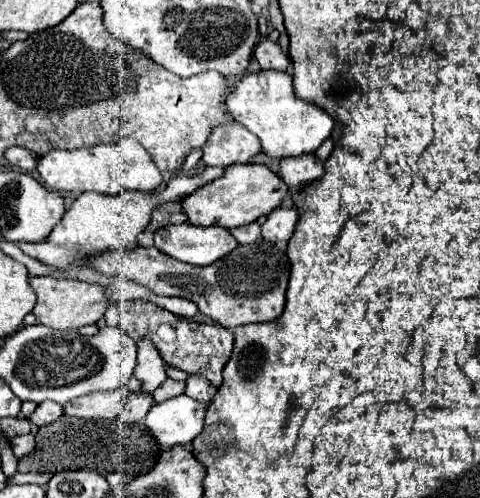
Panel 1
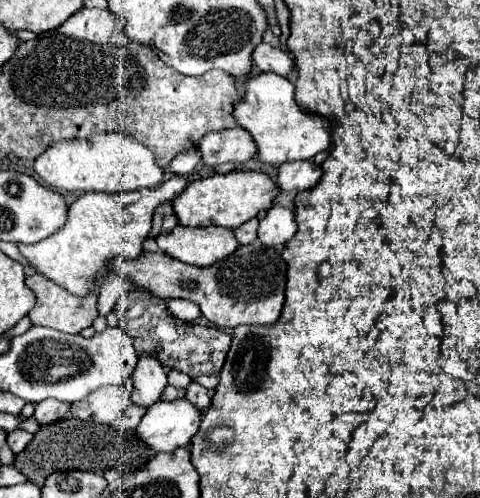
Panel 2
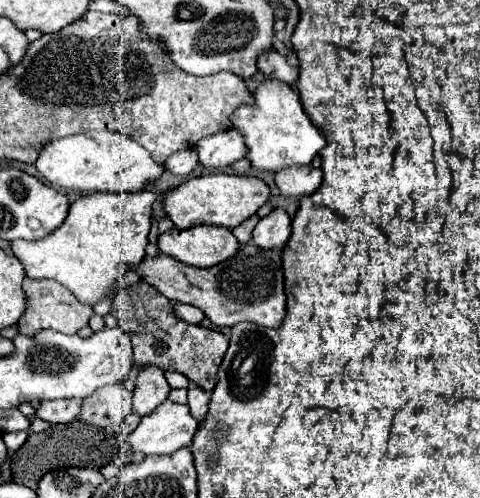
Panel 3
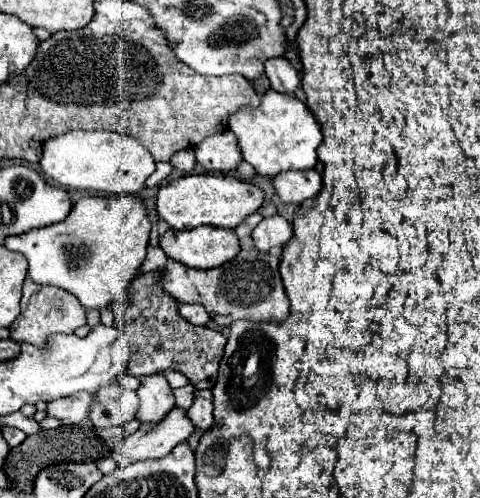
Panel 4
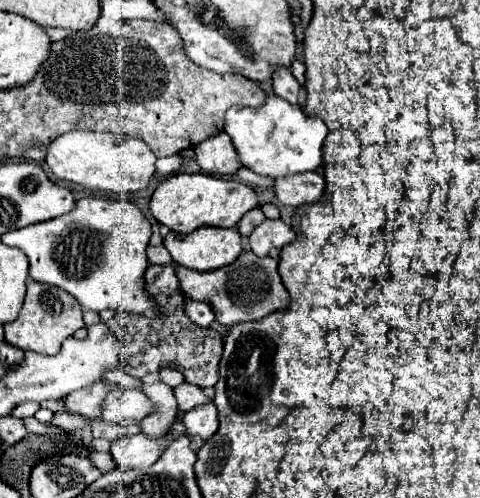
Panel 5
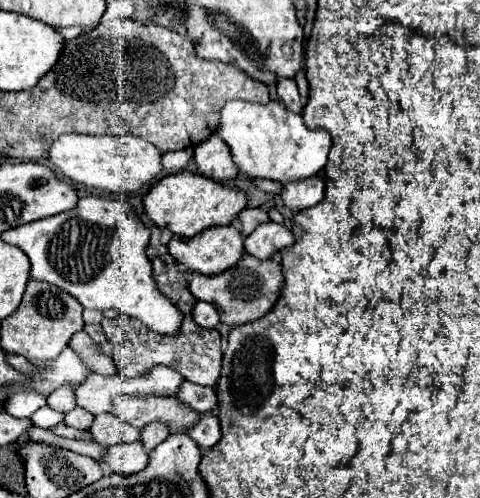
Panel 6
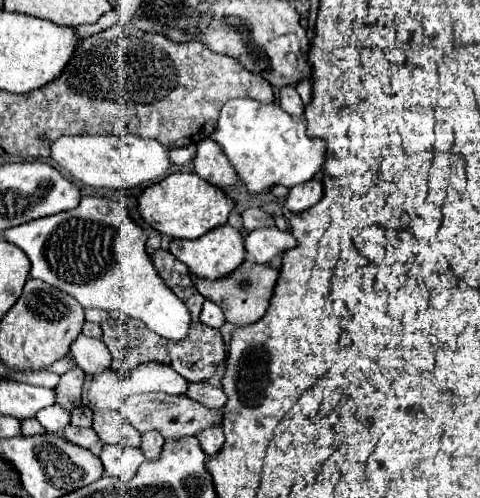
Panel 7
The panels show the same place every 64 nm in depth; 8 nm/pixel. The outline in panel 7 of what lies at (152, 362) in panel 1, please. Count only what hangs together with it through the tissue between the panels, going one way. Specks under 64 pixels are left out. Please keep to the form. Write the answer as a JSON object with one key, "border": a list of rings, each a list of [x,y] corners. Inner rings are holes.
{"border":[[[150,430],[146,434],[142,434],[142,444],[140,450],[146,458],[156,458],[160,454],[160,448],[164,444],[164,436],[158,430]]]}

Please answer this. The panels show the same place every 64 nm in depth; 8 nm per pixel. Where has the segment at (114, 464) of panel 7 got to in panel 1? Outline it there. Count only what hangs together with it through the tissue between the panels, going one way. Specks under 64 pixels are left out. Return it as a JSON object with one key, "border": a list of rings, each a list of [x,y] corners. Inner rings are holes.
{"border":[[[182,394],[162,404],[154,404],[144,424],[154,434],[154,438],[166,448],[174,444],[190,446],[192,440],[204,428],[206,408],[206,402]]]}

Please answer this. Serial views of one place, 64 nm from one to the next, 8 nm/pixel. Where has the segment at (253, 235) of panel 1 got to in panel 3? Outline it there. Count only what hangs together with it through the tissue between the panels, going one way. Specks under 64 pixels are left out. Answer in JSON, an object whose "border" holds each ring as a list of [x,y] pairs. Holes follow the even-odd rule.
{"border":[[[254,214],[254,216],[250,216],[248,220],[244,220],[238,228],[234,228],[234,236],[238,238],[240,244],[246,244],[246,242],[252,238],[252,230],[254,230],[256,224],[258,224],[258,216]]]}

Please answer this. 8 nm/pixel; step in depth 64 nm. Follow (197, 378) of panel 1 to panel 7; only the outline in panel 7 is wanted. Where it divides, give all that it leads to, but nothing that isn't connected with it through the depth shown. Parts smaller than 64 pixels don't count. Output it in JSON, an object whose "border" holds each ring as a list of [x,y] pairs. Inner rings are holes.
{"border":[[[212,424],[210,428],[204,428],[202,432],[196,434],[196,438],[200,440],[200,446],[208,456],[216,454],[224,444],[224,434],[222,434],[222,426],[220,424]]]}

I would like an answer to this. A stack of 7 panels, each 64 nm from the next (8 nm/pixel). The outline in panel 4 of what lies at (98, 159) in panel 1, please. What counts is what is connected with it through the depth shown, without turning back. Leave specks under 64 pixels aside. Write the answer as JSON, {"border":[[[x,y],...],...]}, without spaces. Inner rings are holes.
{"border":[[[110,130],[68,132],[44,142],[40,168],[56,184],[88,193],[136,194],[144,188],[146,178],[156,170],[152,154],[132,136]]]}

